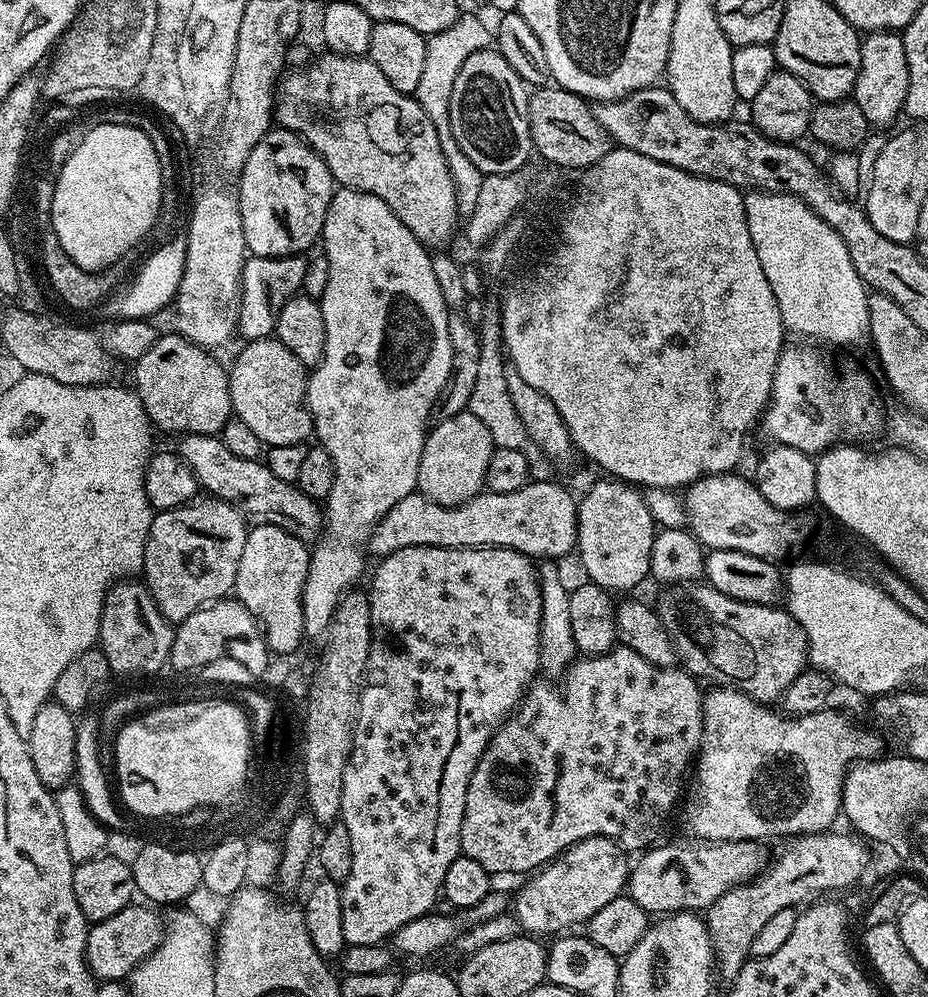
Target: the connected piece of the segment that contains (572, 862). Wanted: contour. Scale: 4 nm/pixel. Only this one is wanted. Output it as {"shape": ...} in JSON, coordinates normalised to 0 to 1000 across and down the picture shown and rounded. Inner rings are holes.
{"shape":[[[634,839],[622,847],[613,847],[598,863],[585,868],[577,877],[570,878],[569,883],[560,891],[560,896],[554,899],[554,915],[556,923],[564,934],[586,941],[589,935],[603,937],[616,933],[620,927],[628,928],[637,919],[644,917],[653,905],[673,894],[679,874],[679,859],[663,843],[652,839]]]}

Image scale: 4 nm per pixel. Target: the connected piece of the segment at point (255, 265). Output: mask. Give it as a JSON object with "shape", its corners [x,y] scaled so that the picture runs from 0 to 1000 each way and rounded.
{"shape":[[[273,257],[263,263],[259,276],[259,307],[254,314],[254,327],[264,342],[287,341],[297,332],[300,315],[304,307],[328,288],[332,261],[321,257]]]}

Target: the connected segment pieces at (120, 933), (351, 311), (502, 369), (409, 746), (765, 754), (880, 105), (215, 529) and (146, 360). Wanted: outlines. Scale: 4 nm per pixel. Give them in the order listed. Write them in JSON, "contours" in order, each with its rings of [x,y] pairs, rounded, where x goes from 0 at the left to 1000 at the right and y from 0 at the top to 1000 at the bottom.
{"contours":[[[[143,905],[137,911],[127,913],[127,917],[119,917],[119,921],[105,923],[95,932],[93,945],[93,961],[95,972],[105,984],[133,984],[141,980],[142,974],[152,967],[158,959],[166,957],[166,953],[177,944],[179,934],[178,924],[167,910],[156,909],[154,906]]],[[[363,188],[358,194],[358,202],[351,211],[349,220],[349,231],[347,234],[347,256],[356,263],[356,283],[351,287],[351,295],[344,300],[347,319],[351,323],[351,347],[349,348],[349,360],[335,370],[331,378],[332,391],[330,394],[330,404],[332,413],[336,416],[336,427],[338,437],[344,448],[356,455],[360,463],[360,487],[356,491],[351,503],[351,525],[348,535],[344,542],[339,543],[332,560],[332,575],[330,584],[325,592],[325,616],[328,617],[328,637],[329,639],[348,639],[353,633],[358,618],[362,610],[366,607],[366,601],[380,593],[388,582],[388,577],[392,574],[392,558],[394,559],[394,547],[397,539],[401,537],[401,530],[412,519],[419,514],[433,499],[438,499],[444,493],[449,492],[448,480],[450,479],[450,463],[455,463],[457,454],[457,444],[463,432],[463,422],[472,409],[472,402],[478,393],[478,388],[483,386],[483,381],[487,378],[487,348],[485,347],[485,327],[483,318],[485,310],[477,302],[475,288],[468,277],[467,258],[462,250],[454,245],[453,240],[445,233],[438,231],[438,227],[412,203],[412,199],[404,197],[402,193],[388,193],[385,189]]],[[[526,325],[519,329],[515,376],[511,382],[511,392],[506,394],[503,412],[509,413],[511,419],[518,421],[524,431],[528,431],[528,439],[533,448],[563,453],[572,450],[574,443],[569,438],[567,427],[563,427],[563,419],[558,419],[558,411],[554,411],[554,403],[550,403],[550,391],[545,387],[548,372],[540,342],[537,340],[536,326]]],[[[438,548],[438,552],[427,552],[425,556],[413,559],[408,563],[405,575],[401,578],[401,590],[397,594],[397,607],[401,613],[401,625],[406,631],[419,634],[429,645],[435,650],[409,650],[403,648],[397,657],[397,668],[392,685],[388,691],[388,712],[384,715],[384,731],[379,733],[379,755],[373,764],[373,776],[369,780],[369,808],[366,809],[365,821],[377,832],[377,857],[379,858],[379,868],[377,877],[369,884],[366,900],[369,901],[369,933],[371,934],[371,946],[378,949],[394,949],[395,947],[414,947],[425,936],[438,925],[446,925],[446,921],[455,921],[461,918],[471,910],[470,902],[473,904],[476,899],[481,873],[485,873],[485,865],[489,865],[492,859],[497,858],[496,834],[498,832],[498,820],[500,819],[500,809],[502,808],[502,792],[506,788],[506,780],[511,776],[513,766],[517,762],[530,737],[534,731],[543,725],[545,719],[555,714],[556,707],[565,701],[571,687],[579,681],[582,674],[582,617],[584,616],[584,600],[582,599],[582,584],[580,581],[580,570],[570,559],[558,556],[554,552],[544,550],[464,550],[463,548]]],[[[772,688],[768,691],[768,694],[765,694],[765,692],[759,694],[759,735],[756,736],[754,752],[750,755],[748,773],[745,775],[744,785],[740,787],[739,797],[735,802],[737,822],[741,825],[742,832],[750,838],[747,840],[754,845],[766,845],[768,843],[818,843],[823,845],[827,844],[827,839],[852,841],[893,834],[900,827],[897,825],[900,824],[901,818],[903,822],[907,814],[905,801],[907,800],[909,781],[914,771],[928,762],[947,759],[950,754],[947,740],[938,731],[930,730],[929,727],[921,726],[918,722],[913,722],[905,714],[889,712],[877,716],[869,716],[867,718],[850,718],[842,716],[835,709],[818,706],[815,702],[808,701],[803,694],[797,694],[793,690]]],[[[969,31],[959,32],[938,32],[927,41],[929,50],[929,62],[925,70],[922,85],[918,88],[917,99],[921,100],[925,110],[933,114],[936,125],[957,124],[967,115],[973,113],[976,102],[976,90],[978,89],[978,67],[976,66],[976,46],[974,37]]],[[[232,499],[216,501],[194,510],[169,513],[157,540],[153,582],[172,615],[186,628],[221,606],[242,601],[253,591],[256,564],[267,539],[268,523],[251,506]]],[[[193,335],[185,337],[169,336],[166,347],[153,355],[153,359],[144,362],[147,369],[147,386],[144,392],[153,407],[157,411],[165,430],[189,435],[222,435],[232,437],[244,427],[244,423],[251,420],[250,400],[246,386],[247,370],[241,369],[232,361],[232,356],[217,351],[206,341],[198,340]]]]}

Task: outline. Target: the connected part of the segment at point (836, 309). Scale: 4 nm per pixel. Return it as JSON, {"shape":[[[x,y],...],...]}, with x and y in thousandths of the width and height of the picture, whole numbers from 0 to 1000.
{"shape":[[[810,191],[802,198],[802,210],[808,239],[813,239],[813,251],[817,251],[817,263],[821,263],[821,272],[825,274],[825,283],[830,283],[830,291],[834,291],[846,330],[850,334],[859,333],[862,336],[859,338],[875,343],[889,341],[892,345],[922,345],[932,340],[935,337],[936,290],[929,279],[922,277],[920,263],[916,263],[916,255],[912,255],[912,243],[907,243],[902,233],[859,197]]]}

